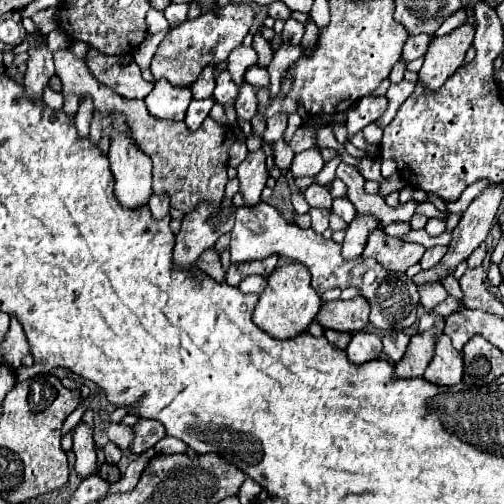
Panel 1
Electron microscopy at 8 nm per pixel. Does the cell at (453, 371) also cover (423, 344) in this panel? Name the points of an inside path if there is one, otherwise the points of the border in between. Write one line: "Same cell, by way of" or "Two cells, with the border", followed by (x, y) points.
Two cells, with the border (423, 377), (425, 370), (427, 369), (429, 362), (431, 362), (431, 358), (433, 357), (436, 339)

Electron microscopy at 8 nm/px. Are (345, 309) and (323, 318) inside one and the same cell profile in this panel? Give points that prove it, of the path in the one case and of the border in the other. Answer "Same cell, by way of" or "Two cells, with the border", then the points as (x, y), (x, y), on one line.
Same cell, by way of (335, 318)

